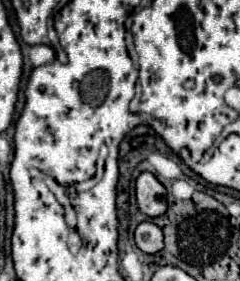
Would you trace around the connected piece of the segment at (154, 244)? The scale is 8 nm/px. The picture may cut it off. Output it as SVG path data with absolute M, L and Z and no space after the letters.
M144 221L136 227L136 245L144 251L144 253L158 253L164 243L162 243L162 229L150 221Z

